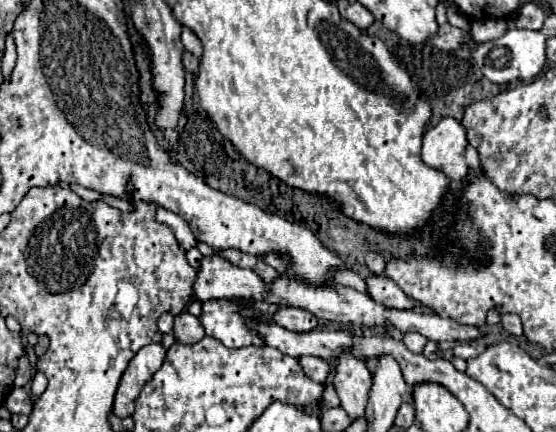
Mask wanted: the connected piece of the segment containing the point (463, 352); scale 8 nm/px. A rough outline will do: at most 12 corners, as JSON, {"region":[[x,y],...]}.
{"region":[[469,342],[455,344],[453,354],[469,360],[477,356]]}

